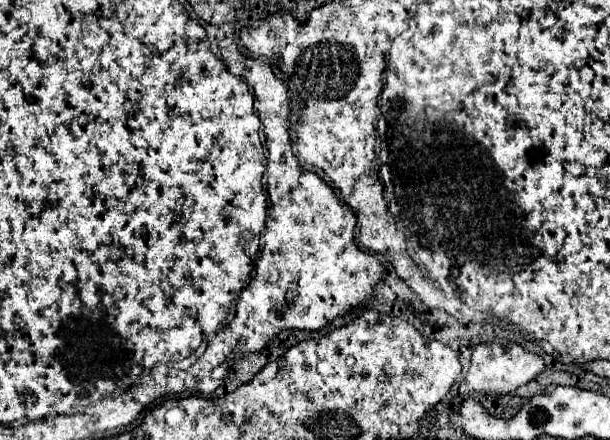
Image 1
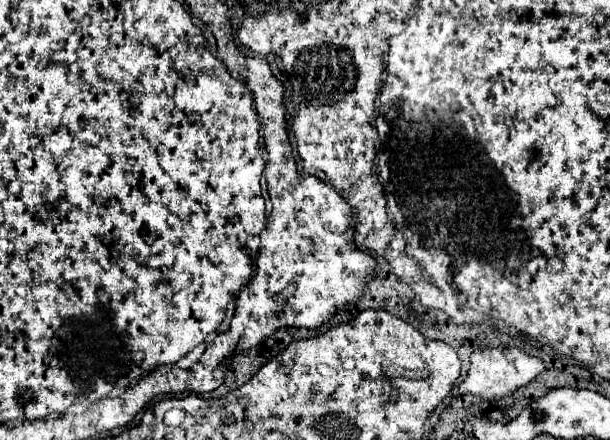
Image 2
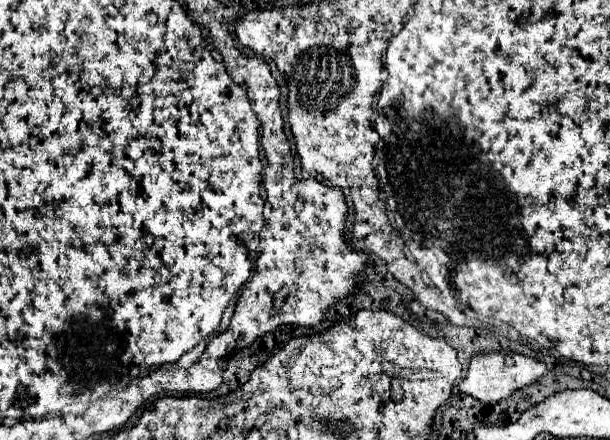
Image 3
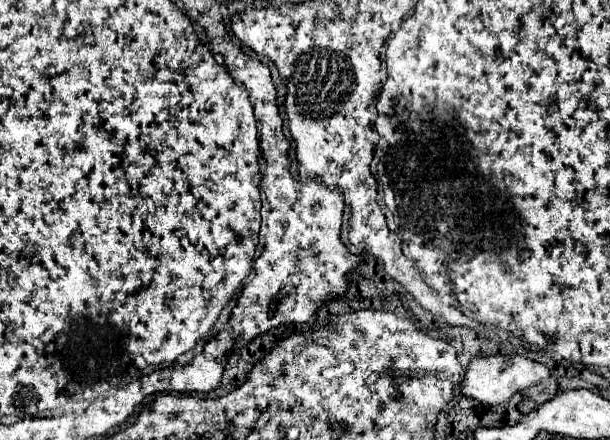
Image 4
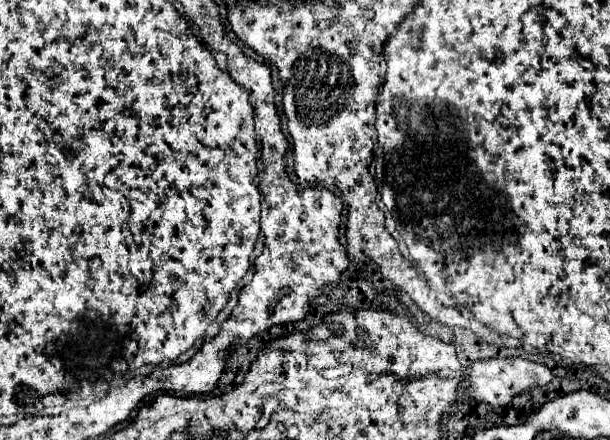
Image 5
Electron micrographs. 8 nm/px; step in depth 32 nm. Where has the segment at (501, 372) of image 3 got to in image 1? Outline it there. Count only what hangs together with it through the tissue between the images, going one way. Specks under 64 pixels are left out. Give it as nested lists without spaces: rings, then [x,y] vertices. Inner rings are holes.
[[[478,344],[472,352],[472,366],[466,374],[466,378],[460,382],[460,396],[478,392],[488,396],[502,396],[510,394],[522,384],[534,380],[544,370],[544,360],[532,352],[526,352],[518,344]]]

